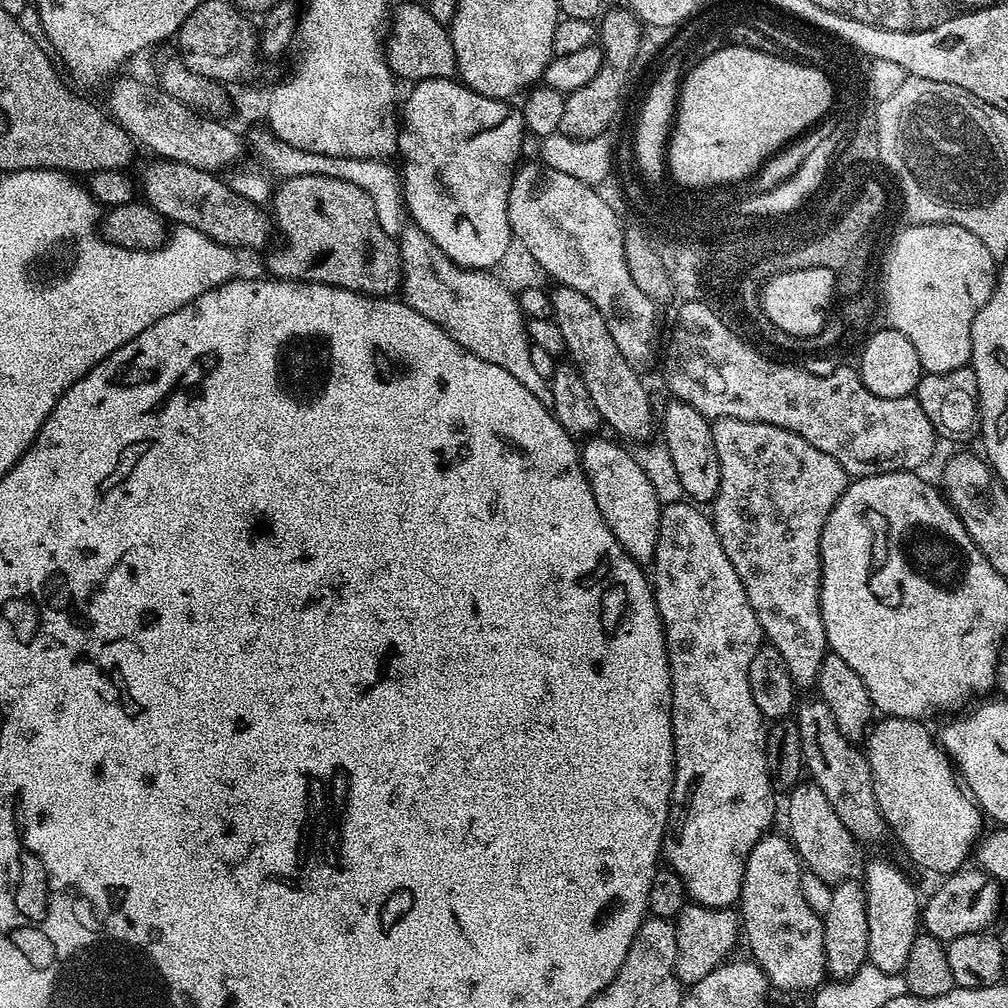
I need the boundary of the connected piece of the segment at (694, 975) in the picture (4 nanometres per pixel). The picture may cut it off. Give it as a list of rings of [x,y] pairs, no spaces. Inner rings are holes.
[[[695,902],[685,903],[676,916],[676,977],[681,985],[701,982],[702,978],[733,955],[736,939],[741,939],[742,924],[732,908],[707,908]]]

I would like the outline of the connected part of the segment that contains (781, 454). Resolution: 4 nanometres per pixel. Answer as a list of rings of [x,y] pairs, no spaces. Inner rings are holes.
[[[726,418],[712,424],[712,433],[720,463],[720,489],[710,505],[710,519],[722,542],[722,550],[726,550],[726,558],[734,562],[734,570],[742,578],[763,639],[786,658],[790,678],[797,689],[804,690],[811,684],[813,687],[820,678],[822,658],[830,651],[820,613],[820,539],[828,515],[843,498],[850,477],[830,454],[822,454],[818,446],[810,446],[806,438],[782,430],[782,426]]]

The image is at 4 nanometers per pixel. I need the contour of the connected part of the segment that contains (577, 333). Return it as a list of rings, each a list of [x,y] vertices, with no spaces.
[[[557,285],[551,291],[553,319],[566,340],[567,355],[576,365],[586,382],[590,398],[598,410],[603,423],[622,436],[642,442],[649,439],[652,430],[652,406],[650,398],[640,380],[639,371],[632,368],[619,353],[610,328],[601,311],[584,294],[573,287]]]

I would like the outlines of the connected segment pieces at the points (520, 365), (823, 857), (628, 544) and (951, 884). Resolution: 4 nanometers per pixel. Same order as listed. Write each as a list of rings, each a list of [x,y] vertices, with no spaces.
[[[408,226],[401,236],[400,266],[402,279],[398,289],[404,303],[418,314],[430,318],[458,346],[462,346],[470,354],[482,358],[482,362],[494,362],[494,366],[502,366],[506,374],[514,374],[534,398],[538,398],[541,406],[550,406],[554,402],[552,382],[547,375],[540,373],[536,360],[532,357],[534,345],[528,338],[526,317],[520,310],[517,297],[511,290],[492,276],[491,271],[478,268],[458,266],[422,229]]]
[[[801,782],[794,789],[795,796],[796,838],[794,837],[794,847],[801,865],[807,871],[818,874],[818,878],[822,878],[822,882],[826,882],[831,886],[853,879],[858,872],[858,864],[856,868],[856,848],[858,849],[858,841],[852,837],[850,830],[846,830],[846,826],[842,826],[842,818],[838,818],[838,814],[834,814],[834,806],[830,806],[830,802],[826,802],[826,794],[822,794],[822,790],[818,790],[816,784]]]
[[[600,438],[585,439],[579,449],[580,464],[594,494],[594,502],[598,502],[598,510],[606,526],[610,526],[614,538],[622,550],[626,550],[628,557],[641,566],[651,565],[656,559],[660,533],[662,505],[658,494],[654,494],[654,486],[650,486],[646,470],[642,470],[631,451],[627,452],[622,445],[612,440],[596,439]]]
[[[968,866],[963,870],[943,877],[944,880],[932,892],[932,897],[922,904],[922,928],[925,933],[945,942],[962,938],[962,934],[974,934],[991,929],[996,915],[1000,912],[1000,889],[1002,884],[977,867]]]

